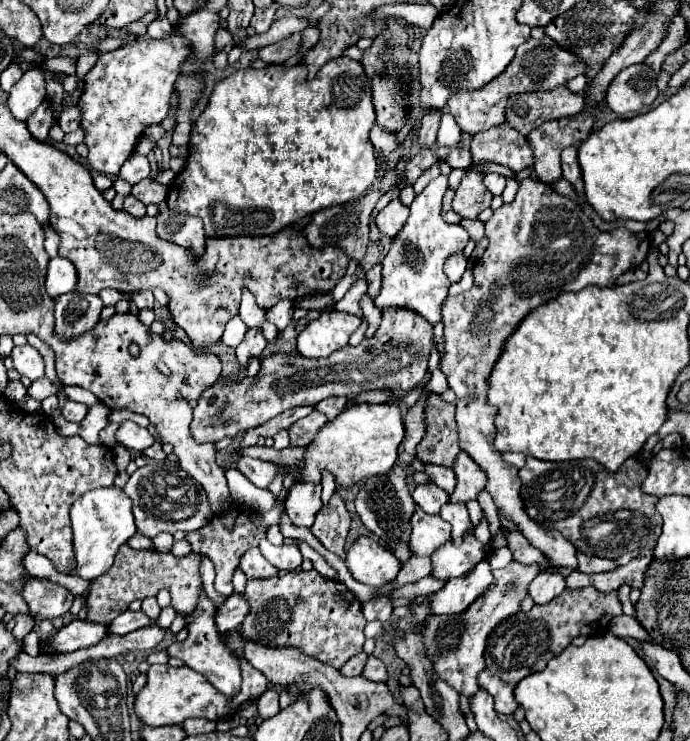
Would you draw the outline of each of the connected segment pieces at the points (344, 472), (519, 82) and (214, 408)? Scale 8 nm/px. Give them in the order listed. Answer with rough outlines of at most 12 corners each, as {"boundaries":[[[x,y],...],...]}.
{"boundaries":[[[358,403],[326,423],[296,481],[322,469],[350,487],[386,475],[404,439],[396,403]],[[530,37],[480,89],[456,91],[462,133],[504,123],[510,93],[550,91],[584,71],[548,37]],[[386,307],[376,335],[326,359],[276,353],[254,379],[214,383],[194,409],[204,443],[292,407],[426,375],[434,329]]]}

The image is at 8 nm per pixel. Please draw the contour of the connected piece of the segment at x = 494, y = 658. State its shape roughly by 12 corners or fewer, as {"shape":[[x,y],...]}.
{"shape":[[566,587],[488,635],[480,687],[496,713],[518,707],[518,681],[542,671],[602,617],[616,591]]}

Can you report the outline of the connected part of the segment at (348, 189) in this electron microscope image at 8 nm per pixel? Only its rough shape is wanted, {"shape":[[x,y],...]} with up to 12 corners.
{"shape":[[360,61],[240,69],[168,207],[272,235],[376,179]]}

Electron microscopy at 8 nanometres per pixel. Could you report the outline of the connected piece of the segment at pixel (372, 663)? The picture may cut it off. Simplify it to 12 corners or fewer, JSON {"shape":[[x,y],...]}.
{"shape":[[369,656],[362,675],[370,681],[388,681],[385,665]]}

